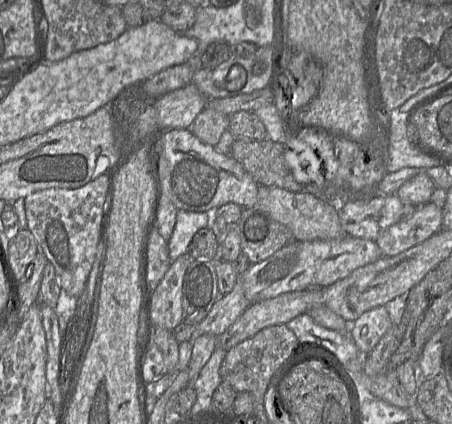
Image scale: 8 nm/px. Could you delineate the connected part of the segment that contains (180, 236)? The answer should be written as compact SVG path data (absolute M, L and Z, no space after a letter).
M179 210L174 231L168 241L169 257L172 261L188 253L193 236L210 224L207 212L190 212Z

